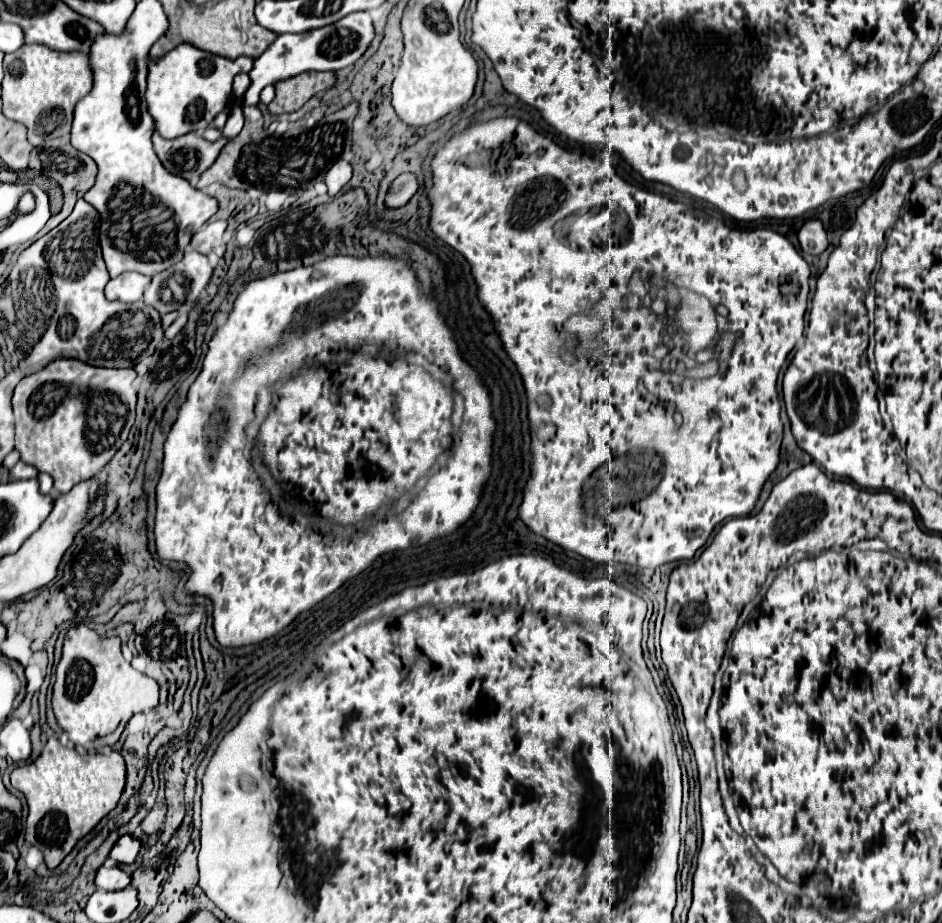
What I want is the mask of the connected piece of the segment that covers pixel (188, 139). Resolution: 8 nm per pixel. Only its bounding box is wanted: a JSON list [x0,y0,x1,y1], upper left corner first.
[153,132,227,186]

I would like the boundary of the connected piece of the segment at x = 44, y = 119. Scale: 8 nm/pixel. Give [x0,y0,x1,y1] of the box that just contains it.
[3,44,93,146]

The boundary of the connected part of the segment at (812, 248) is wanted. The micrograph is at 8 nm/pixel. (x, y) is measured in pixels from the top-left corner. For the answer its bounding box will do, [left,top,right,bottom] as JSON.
[797,220,827,256]

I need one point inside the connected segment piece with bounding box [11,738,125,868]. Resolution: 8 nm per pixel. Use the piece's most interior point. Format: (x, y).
(67, 794)

